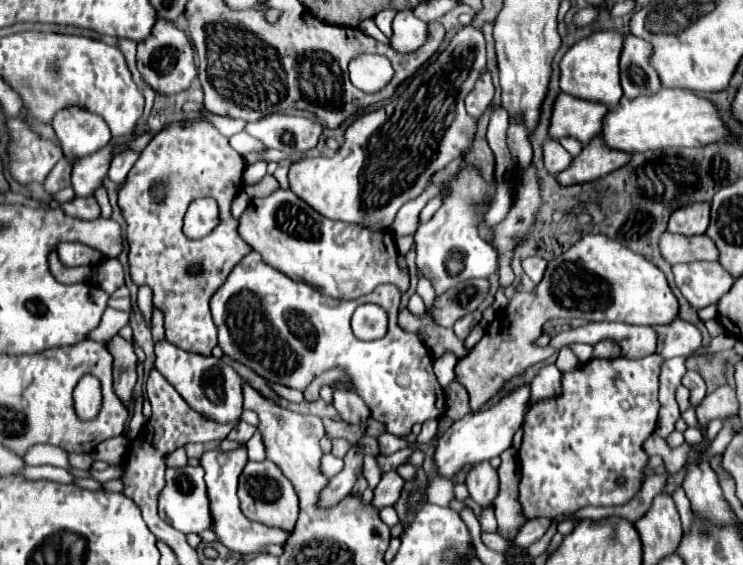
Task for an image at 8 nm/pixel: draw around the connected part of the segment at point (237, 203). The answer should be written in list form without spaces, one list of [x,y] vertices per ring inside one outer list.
[[[240,191],[238,197],[236,197],[234,203],[232,203],[232,217],[238,220],[248,205],[250,205],[250,199],[246,197],[244,191]]]

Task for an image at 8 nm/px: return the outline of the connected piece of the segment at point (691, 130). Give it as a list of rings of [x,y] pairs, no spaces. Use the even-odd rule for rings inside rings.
[[[660,89],[656,95],[636,99],[622,97],[616,109],[610,109],[604,115],[600,129],[600,139],[606,147],[626,153],[666,147],[702,147],[724,135],[726,129],[716,107],[710,101],[682,89]]]

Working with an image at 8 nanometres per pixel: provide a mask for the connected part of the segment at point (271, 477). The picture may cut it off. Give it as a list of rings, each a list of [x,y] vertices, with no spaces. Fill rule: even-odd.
[[[248,461],[238,485],[238,497],[240,497],[240,509],[250,521],[260,521],[270,527],[282,527],[292,529],[298,519],[298,493],[290,479],[284,477],[284,473],[274,465],[272,461]]]

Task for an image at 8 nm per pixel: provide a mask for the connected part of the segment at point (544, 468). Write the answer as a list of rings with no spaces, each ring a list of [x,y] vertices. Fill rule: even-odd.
[[[658,353],[644,357],[644,359],[626,359],[626,357],[616,357],[616,359],[592,359],[574,371],[562,373],[562,393],[550,399],[536,401],[528,407],[526,417],[524,417],[524,439],[522,447],[518,451],[520,455],[520,487],[518,487],[518,503],[522,507],[522,517],[524,519],[538,519],[538,517],[548,517],[556,519],[566,513],[578,511],[588,505],[626,505],[640,489],[644,475],[646,475],[646,465],[648,465],[648,453],[644,451],[644,441],[654,433],[658,411],[660,411],[660,401],[658,401],[658,375],[660,375],[660,365],[662,357]]]

